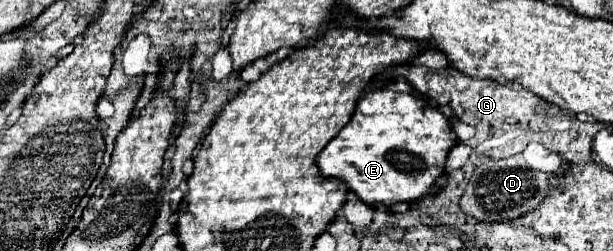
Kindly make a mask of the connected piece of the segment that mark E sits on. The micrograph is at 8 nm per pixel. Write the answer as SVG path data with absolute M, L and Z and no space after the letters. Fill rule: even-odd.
M372 90L366 92L352 114L352 120L338 132L336 138L328 142L328 146L318 154L316 162L324 176L332 176L344 180L366 204L386 204L392 206L396 202L414 202L430 192L434 182L444 174L444 162L448 152L458 144L458 138L452 130L450 120L430 108L426 102L412 94L400 94L392 90Z

